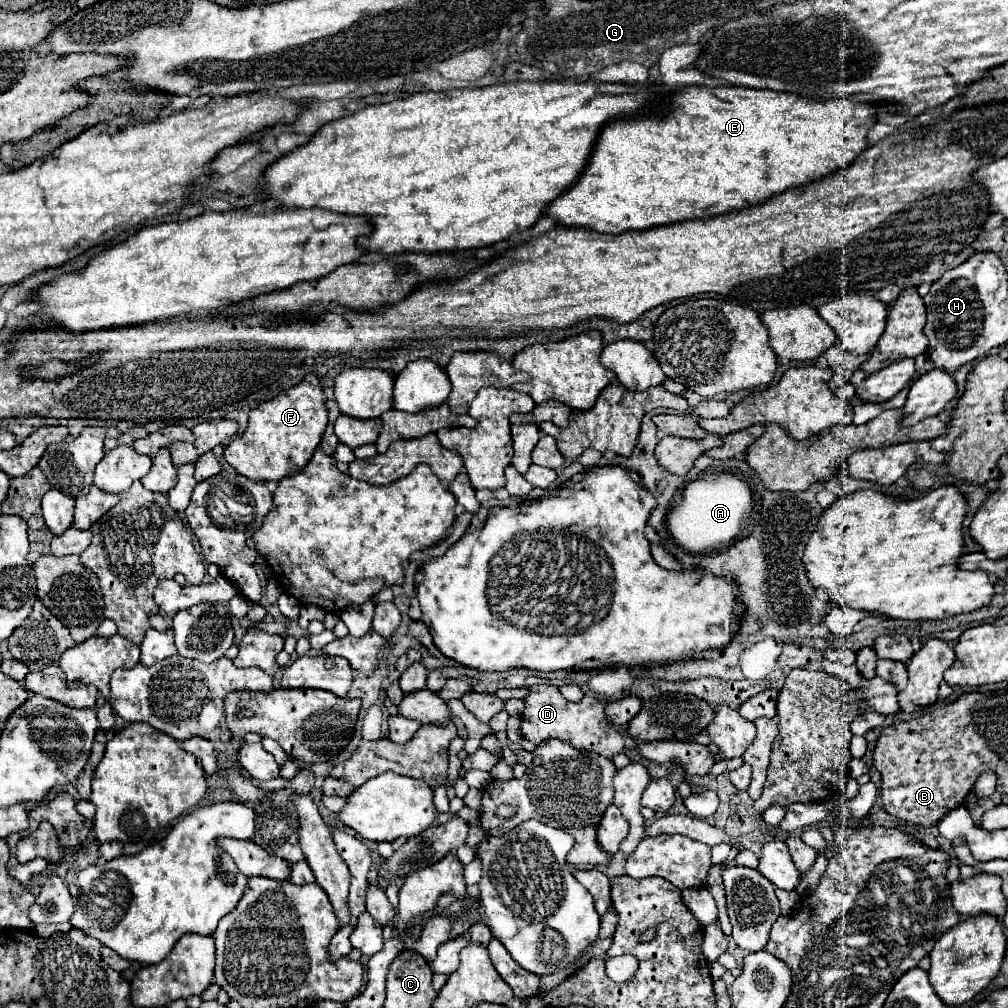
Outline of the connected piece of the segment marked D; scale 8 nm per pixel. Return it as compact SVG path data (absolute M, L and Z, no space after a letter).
M554 685L530 687L530 693L524 699L524 711L522 711L522 735L524 739L530 739L534 745L542 745L548 739L562 739L574 745L576 749L594 751L608 759L624 751L624 737L616 731L612 723L608 723L604 715L604 705L596 697L584 695L578 703L572 703L564 699L558 687Z

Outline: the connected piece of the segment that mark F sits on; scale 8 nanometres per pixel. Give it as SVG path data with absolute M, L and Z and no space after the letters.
M308 373L302 383L290 389L290 393L278 395L250 411L246 431L224 449L226 463L252 481L280 481L294 471L304 469L328 425L328 409L324 401L326 397L318 377Z

